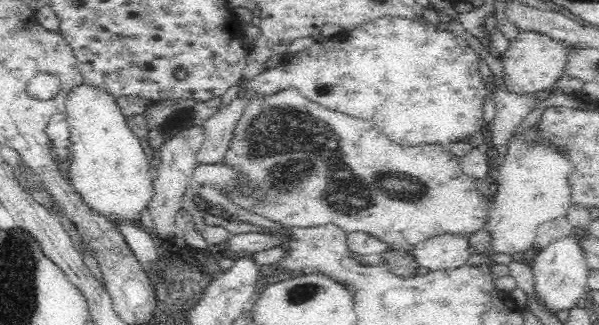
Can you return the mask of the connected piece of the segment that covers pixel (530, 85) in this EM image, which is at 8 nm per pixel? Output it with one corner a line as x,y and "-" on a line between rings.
519,30
510,41
509,48
498,57
503,62
507,80
511,82
510,91
533,92
552,88
558,79
568,75
569,59
579,51
583,51
583,48
557,40
537,30

